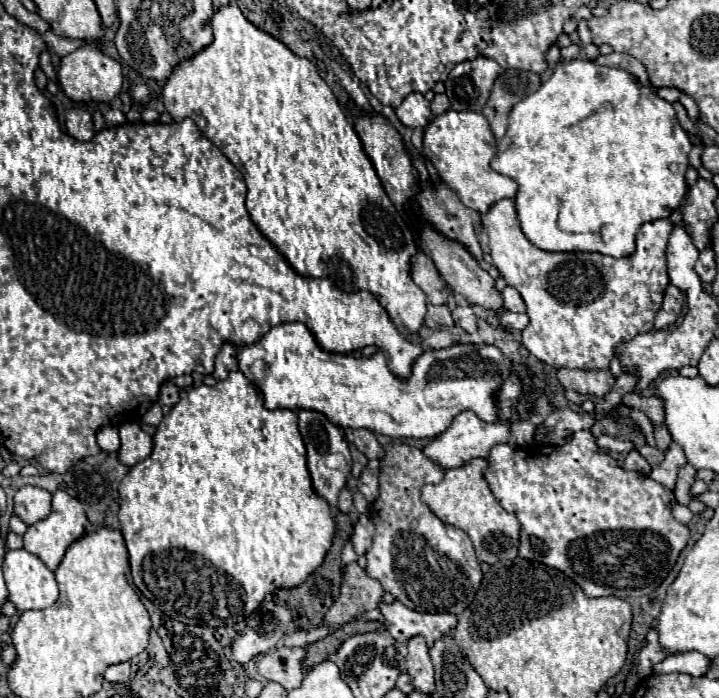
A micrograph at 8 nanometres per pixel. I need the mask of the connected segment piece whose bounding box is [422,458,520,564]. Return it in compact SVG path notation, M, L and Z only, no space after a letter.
M474 458L466 466L446 470L444 480L440 484L426 484L422 488L422 500L442 522L462 528L470 536L480 562L494 564L498 560L512 560L518 556L520 522L516 514L506 512L490 492L488 482L484 480L486 470L486 458Z

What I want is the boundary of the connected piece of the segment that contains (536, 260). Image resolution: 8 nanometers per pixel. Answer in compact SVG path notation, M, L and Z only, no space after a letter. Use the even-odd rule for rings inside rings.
M500 200L484 214L484 226L490 238L492 264L500 270L508 286L516 288L526 304L530 318L522 330L522 344L538 360L556 368L606 370L614 358L614 346L632 340L636 334L646 334L654 328L656 312L662 306L662 296L668 286L666 274L666 244L674 230L670 220L654 220L638 230L638 248L626 258L612 258L598 252L546 252L534 246L522 232L514 200Z

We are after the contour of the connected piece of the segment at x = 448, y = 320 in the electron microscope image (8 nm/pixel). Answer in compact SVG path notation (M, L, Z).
M428 304L426 326L430 326L430 328L454 326L454 320L452 320L452 316L450 316L450 308L448 308L448 306L434 306L434 304Z

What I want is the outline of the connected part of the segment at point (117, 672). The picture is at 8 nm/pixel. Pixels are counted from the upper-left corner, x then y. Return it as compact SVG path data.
M120 662L120 664L112 664L112 666L106 668L104 680L108 680L108 682L128 682L128 674L130 674L130 664Z

